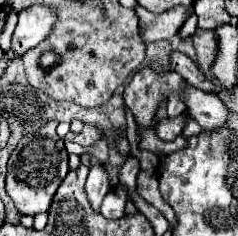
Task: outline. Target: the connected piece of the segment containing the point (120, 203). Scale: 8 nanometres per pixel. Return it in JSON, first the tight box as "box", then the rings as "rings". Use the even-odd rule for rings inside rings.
{"box":[100,187,128,219],"rings":[[[114,187],[104,197],[102,207],[100,207],[100,213],[104,217],[108,217],[108,219],[122,219],[126,215],[126,203],[128,203],[128,195],[122,189]]]}

